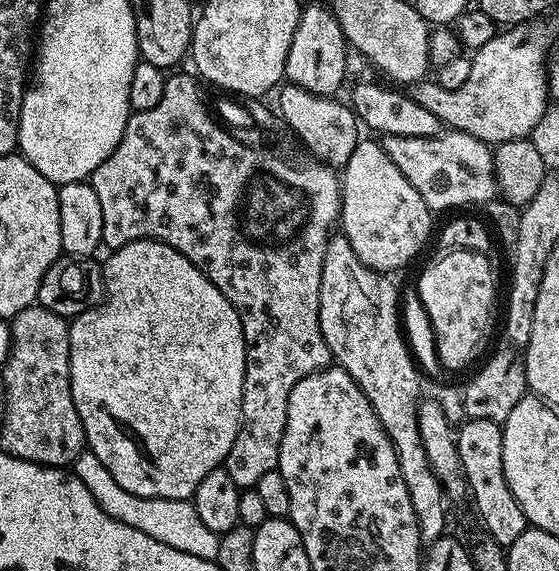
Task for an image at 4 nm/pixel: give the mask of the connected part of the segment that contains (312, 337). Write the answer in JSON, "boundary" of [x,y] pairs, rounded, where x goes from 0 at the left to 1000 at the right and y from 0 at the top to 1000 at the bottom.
{"boundary":[[[309,126],[295,140],[290,180],[268,187],[268,194],[238,196],[231,203],[225,229],[218,236],[211,257],[204,257],[200,270],[165,303],[161,322],[166,335],[172,336],[172,352],[182,363],[184,427],[193,429],[195,438],[204,438],[216,436],[220,429],[234,422],[277,419],[311,433],[326,447],[333,447],[333,454],[340,454],[340,461],[347,461],[347,468],[360,471],[383,496],[383,503],[390,503],[390,510],[397,510],[397,517],[404,517],[404,524],[411,524],[411,531],[426,545],[436,581],[436,597],[447,597],[447,608],[440,608],[438,697],[451,699],[451,695],[472,694],[513,697],[517,685],[551,653],[562,653],[567,646],[589,644],[590,634],[596,630],[596,622],[578,594],[571,566],[562,566],[562,559],[571,559],[571,499],[576,496],[578,450],[580,441],[585,440],[587,422],[572,419],[567,429],[544,429],[544,354],[533,342],[526,342],[522,333],[508,327],[494,310],[469,294],[469,282],[458,277],[456,266],[460,263],[456,259],[436,256],[415,240],[413,231],[392,210],[377,205],[377,212],[372,207],[376,191],[374,186],[372,191],[365,186],[365,177],[358,172],[358,156],[351,151],[352,137],[342,126],[338,126],[340,130],[313,128]]]}

